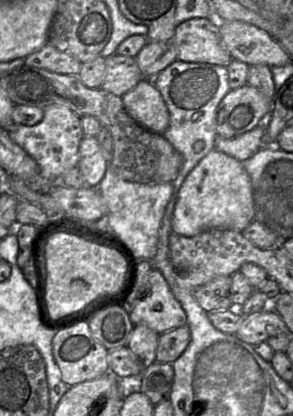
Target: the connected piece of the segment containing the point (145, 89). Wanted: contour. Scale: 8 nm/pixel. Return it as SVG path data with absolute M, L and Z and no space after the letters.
M143 79L122 96L127 113L144 128L163 134L169 126L165 101L152 80Z

